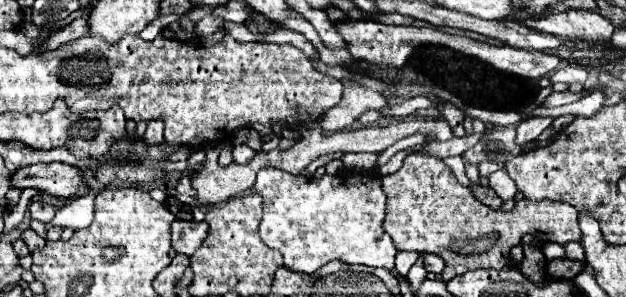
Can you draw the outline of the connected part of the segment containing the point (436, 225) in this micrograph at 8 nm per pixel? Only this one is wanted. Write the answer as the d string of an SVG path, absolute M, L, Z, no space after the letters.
M406 156L402 168L396 174L382 176L382 190L388 196L388 212L384 218L384 230L390 234L398 250L432 252L444 258L446 268L442 280L450 280L470 270L494 268L502 270L508 264L508 252L520 244L524 234L534 234L540 242L566 244L580 240L578 212L566 202L516 202L512 212L492 210L478 202L470 188L462 186L452 170L438 158L430 156Z

